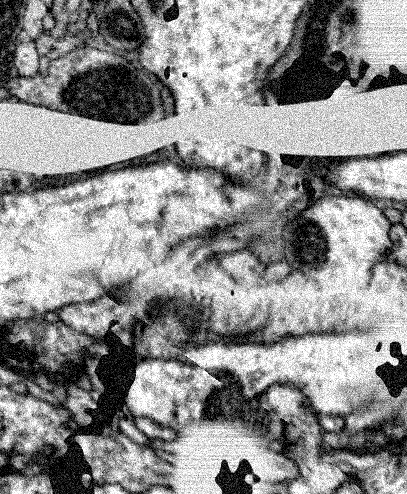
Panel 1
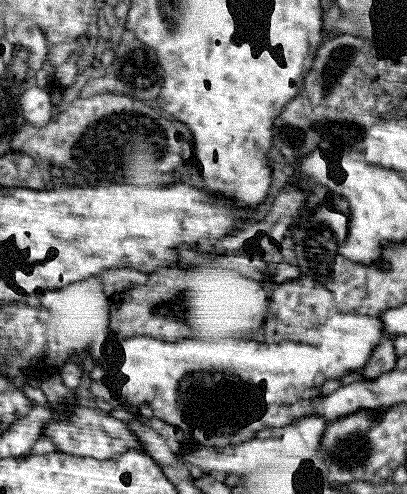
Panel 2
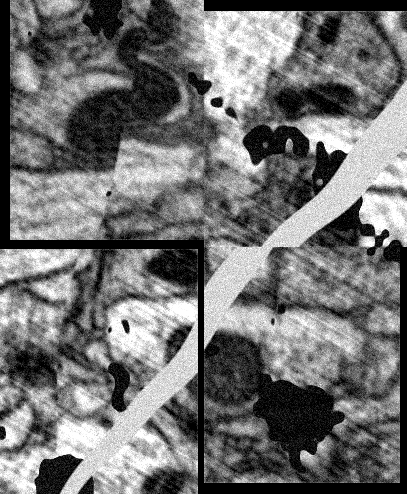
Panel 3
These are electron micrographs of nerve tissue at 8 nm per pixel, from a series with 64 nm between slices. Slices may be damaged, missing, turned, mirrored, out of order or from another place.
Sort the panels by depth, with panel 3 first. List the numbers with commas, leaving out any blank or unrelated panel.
3, 2, 1

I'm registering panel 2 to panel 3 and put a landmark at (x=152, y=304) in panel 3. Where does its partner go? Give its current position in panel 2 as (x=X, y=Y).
(x=160, y=344)

